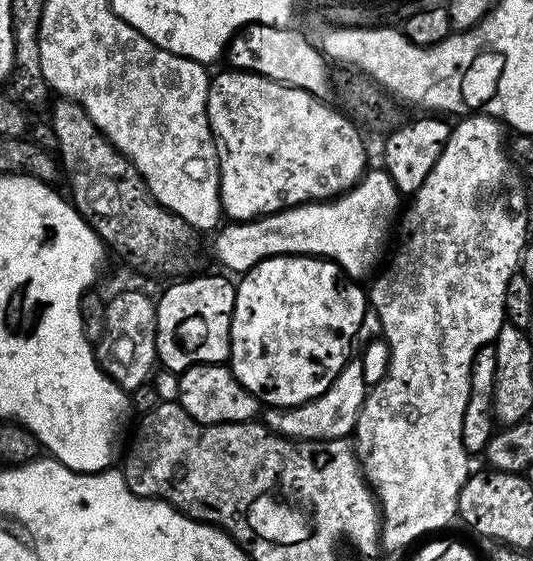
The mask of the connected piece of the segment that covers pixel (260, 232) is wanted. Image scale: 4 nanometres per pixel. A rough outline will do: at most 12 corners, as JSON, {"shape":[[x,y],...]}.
{"shape":[[368,170],[330,201],[224,226],[215,255],[245,273],[310,255],[367,275],[401,187]]}

